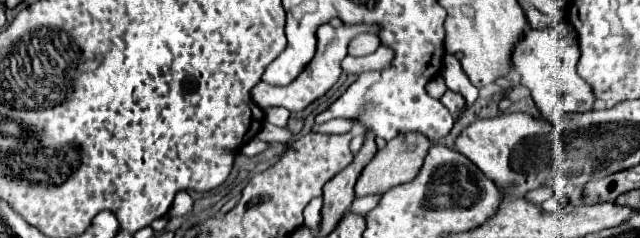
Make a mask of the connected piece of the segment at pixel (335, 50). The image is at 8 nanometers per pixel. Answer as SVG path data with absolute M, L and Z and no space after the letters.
M324 23L322 27L318 27L316 31L316 55L314 59L304 67L304 73L298 75L298 79L294 79L294 83L280 87L280 85L270 85L260 81L254 89L252 89L252 99L256 105L260 107L286 107L290 111L302 111L304 107L308 107L314 99L322 97L340 77L342 73L342 59L346 57L346 45L348 41L358 35L358 33L376 33L378 27L364 27L364 25L341 25L338 29L334 29L330 23Z

